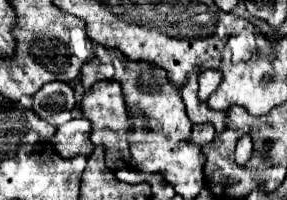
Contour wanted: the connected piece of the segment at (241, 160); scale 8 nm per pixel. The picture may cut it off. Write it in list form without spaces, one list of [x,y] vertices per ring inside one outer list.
[[[245,134],[236,144],[235,162],[239,166],[244,166],[247,160],[251,160],[251,156],[253,156],[253,142],[251,142],[250,135]]]

